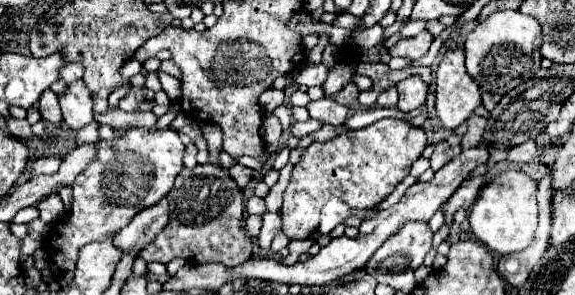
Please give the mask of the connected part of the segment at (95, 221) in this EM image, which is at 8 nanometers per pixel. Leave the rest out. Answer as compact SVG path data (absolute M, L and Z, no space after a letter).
M129 129L123 137L105 141L97 159L75 179L71 215L57 221L43 245L49 259L61 271L75 271L79 251L85 243L105 239L111 231L121 231L145 207L163 199L183 169L185 145L173 129Z

